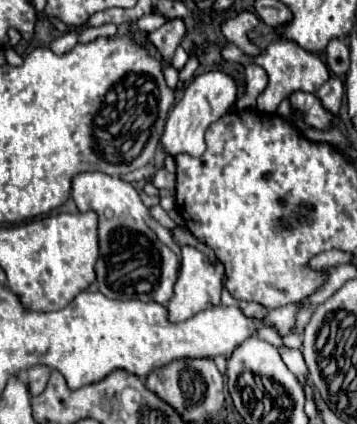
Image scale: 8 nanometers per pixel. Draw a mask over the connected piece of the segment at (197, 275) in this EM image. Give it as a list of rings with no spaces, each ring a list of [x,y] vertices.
[[[185,245],[181,247],[181,251],[183,255],[181,255],[179,279],[175,283],[175,295],[167,303],[169,319],[173,321],[185,321],[203,309],[217,307],[217,303],[221,303],[221,287],[223,287],[223,277],[225,277],[225,267],[219,261],[217,263],[209,261],[209,257],[203,255],[199,249]]]

